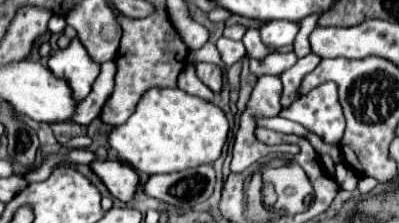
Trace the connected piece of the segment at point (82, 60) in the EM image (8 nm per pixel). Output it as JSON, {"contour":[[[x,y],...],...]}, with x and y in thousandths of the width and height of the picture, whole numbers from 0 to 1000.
{"contour":[[[183,170],[168,215],[148,215],[128,233],[118,305],[143,350],[168,368],[188,457],[203,457],[218,439],[248,332],[248,287],[233,287],[233,269],[223,269],[213,215],[198,197],[193,170]]]}

